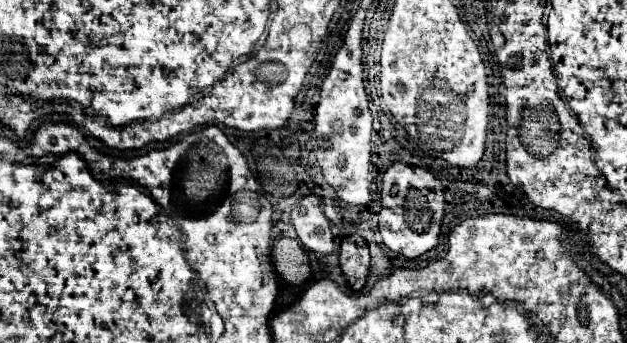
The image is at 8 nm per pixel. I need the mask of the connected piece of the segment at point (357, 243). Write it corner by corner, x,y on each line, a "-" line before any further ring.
358,234
343,239
339,253
341,271
353,291
361,291
369,273
369,245

